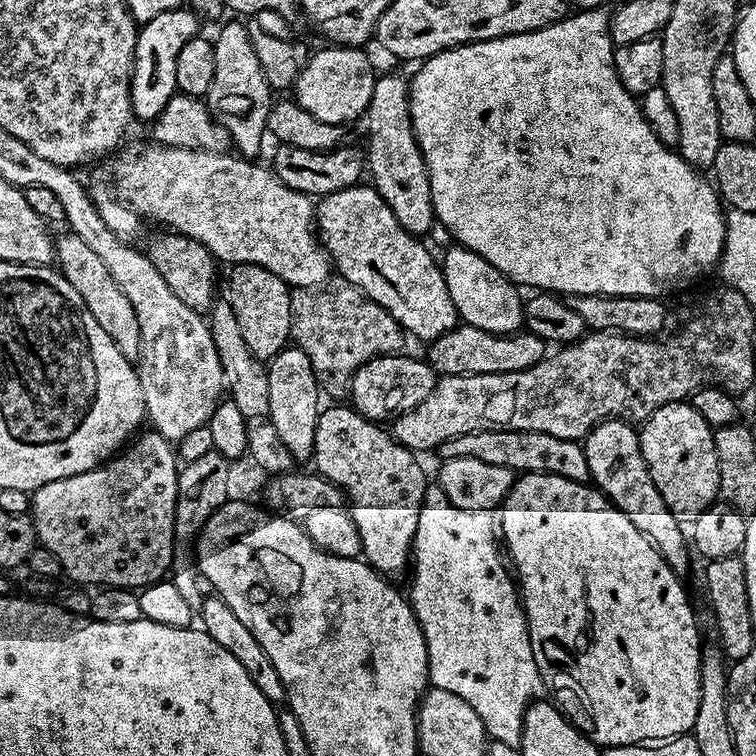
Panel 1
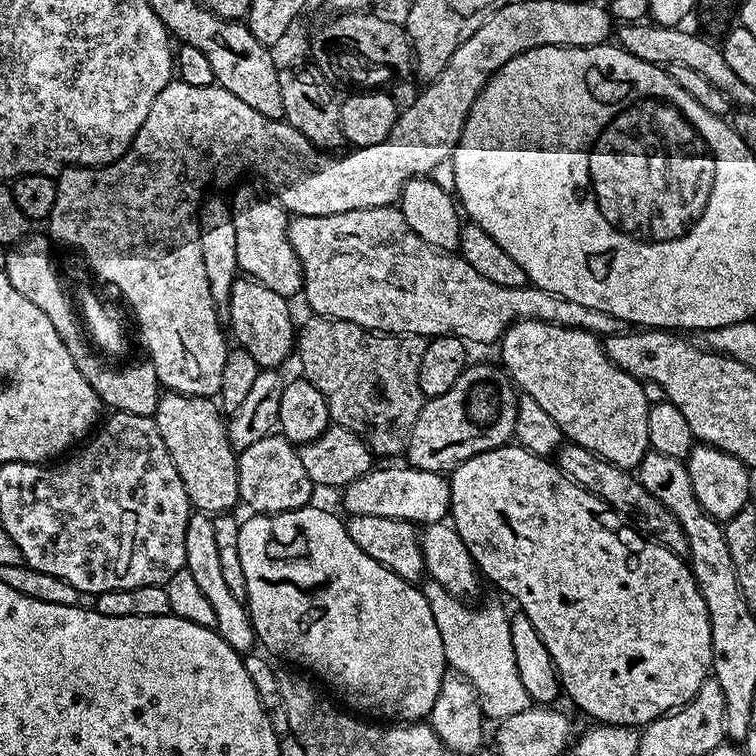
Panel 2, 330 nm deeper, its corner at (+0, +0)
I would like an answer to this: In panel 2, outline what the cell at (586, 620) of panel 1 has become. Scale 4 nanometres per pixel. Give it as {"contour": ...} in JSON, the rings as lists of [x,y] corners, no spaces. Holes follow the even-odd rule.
{"contour":[[[519,446],[491,448],[488,452],[462,462],[451,472],[450,483],[452,485],[450,522],[458,530],[462,542],[466,542],[466,550],[470,550],[481,577],[485,581],[493,580],[510,599],[516,600],[517,606],[520,607],[517,609],[526,618],[530,618],[534,630],[538,630],[554,662],[556,675],[560,677],[560,687],[565,697],[569,696],[586,715],[593,716],[596,719],[593,721],[635,729],[651,724],[660,716],[675,712],[696,697],[697,690],[710,676],[712,639],[706,602],[698,590],[696,580],[692,577],[691,567],[681,557],[673,554],[663,544],[657,544],[655,540],[641,534],[606,502],[602,502],[586,489],[579,488],[574,481],[560,473],[560,469],[551,459],[536,456]]]}

